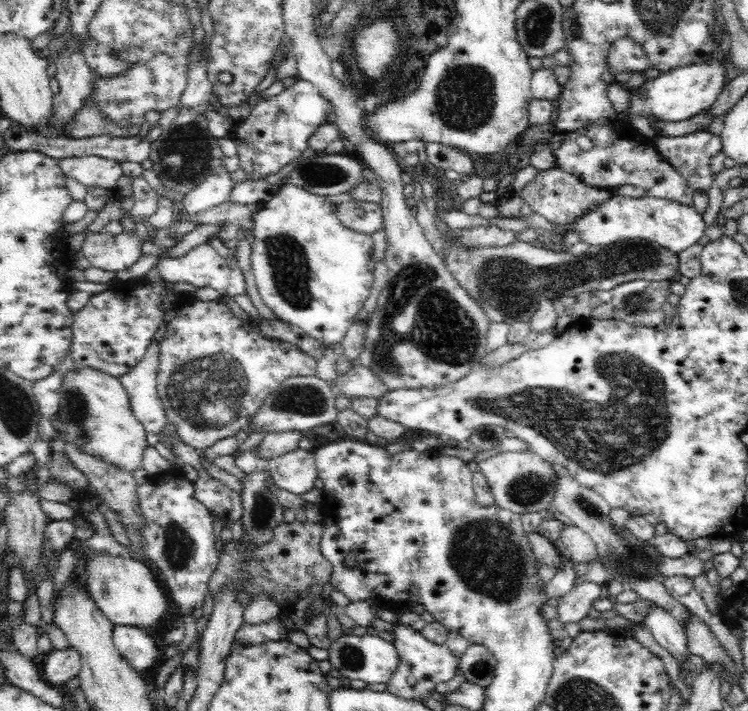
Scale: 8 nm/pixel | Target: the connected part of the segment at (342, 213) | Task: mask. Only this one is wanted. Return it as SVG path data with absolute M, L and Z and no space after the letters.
M352 200L335 206L335 214L343 226L371 235L385 225L379 204Z

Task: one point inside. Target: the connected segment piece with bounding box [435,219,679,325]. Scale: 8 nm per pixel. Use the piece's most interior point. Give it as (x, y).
(509, 283)

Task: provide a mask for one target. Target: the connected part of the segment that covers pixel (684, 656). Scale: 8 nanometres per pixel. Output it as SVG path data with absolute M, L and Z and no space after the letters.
M648 601L648 603L650 603L651 610L643 621L646 625L644 628L652 633L660 646L672 655L680 671L693 672L694 666L689 660L685 628L661 606L654 602Z

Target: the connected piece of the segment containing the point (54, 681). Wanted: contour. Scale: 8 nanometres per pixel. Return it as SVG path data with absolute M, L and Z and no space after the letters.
M66 648L65 650L54 650L48 656L43 657L39 662L43 679L50 686L60 688L69 680L79 676L82 667L82 656L76 648Z

